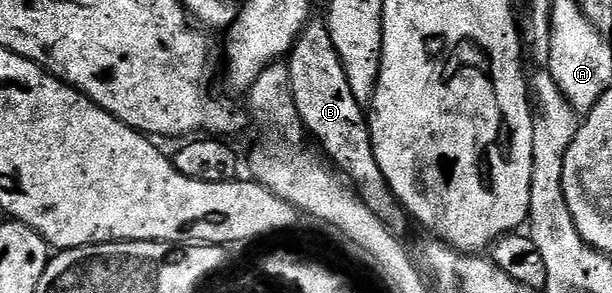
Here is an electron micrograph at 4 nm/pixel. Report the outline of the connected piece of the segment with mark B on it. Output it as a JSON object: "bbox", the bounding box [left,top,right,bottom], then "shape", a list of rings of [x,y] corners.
{"bbox":[286,19,406,230],"shape":[[[323,19],[309,20],[296,40],[296,45],[292,47],[286,63],[290,70],[294,102],[298,106],[298,114],[302,118],[305,129],[311,135],[312,132],[316,135],[315,143],[323,149],[330,160],[332,158],[336,162],[335,167],[351,181],[360,201],[370,206],[370,210],[374,210],[374,214],[378,214],[378,218],[382,218],[389,228],[400,230],[404,220],[406,221],[405,213],[374,158],[368,116],[365,109],[354,98],[354,90],[350,90],[346,70],[330,38],[328,25]]]}

